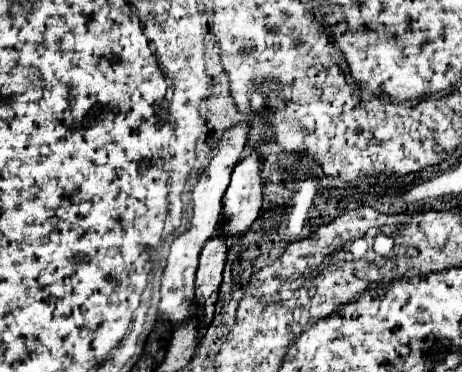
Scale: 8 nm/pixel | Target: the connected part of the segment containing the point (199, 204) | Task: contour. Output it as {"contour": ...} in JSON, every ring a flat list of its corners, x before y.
{"contour":[[237,122,223,132,223,136,219,138,219,142,215,146,215,156,211,158,209,166,203,170,203,174,199,176,199,182,193,188,195,214,191,220,191,228,173,240,167,268,165,268,163,280,161,280,159,318,169,320,173,326,177,326,189,318,189,306,191,306,193,294,195,294,195,274,197,274,197,266,199,266,199,252,201,252,203,244,213,236,215,226,219,224,219,216,223,212,223,194,229,186,229,178,231,178,235,164,243,156,243,148,247,144,249,130,251,130,251,122]]}

